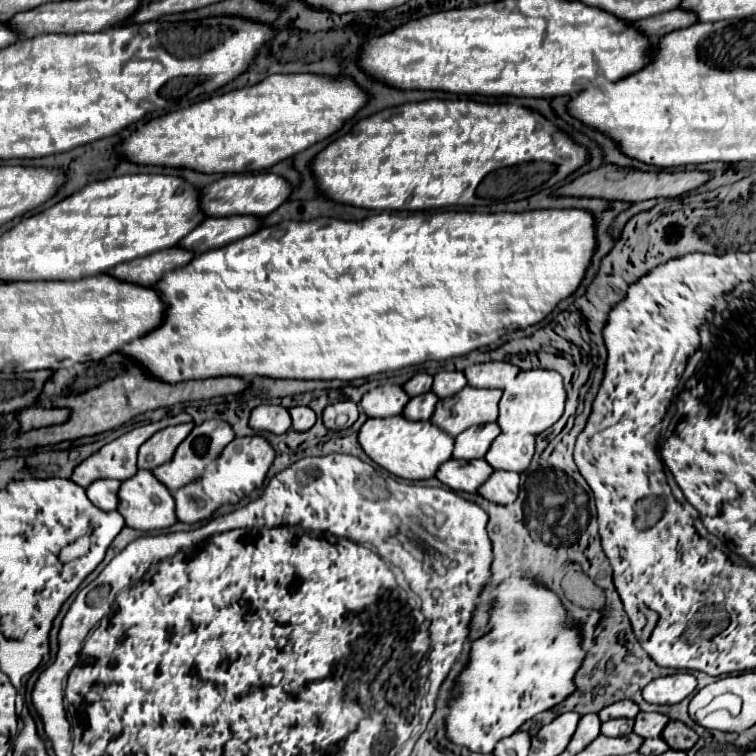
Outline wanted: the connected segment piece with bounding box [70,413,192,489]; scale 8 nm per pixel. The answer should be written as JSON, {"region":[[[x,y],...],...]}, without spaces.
{"region":[[[180,413],[180,415],[174,415],[174,417],[168,417],[168,419],[162,419],[162,421],[156,421],[156,423],[150,423],[150,425],[144,425],[144,427],[138,427],[138,429],[132,429],[130,433],[124,433],[122,437],[106,443],[102,449],[98,449],[96,453],[92,453],[88,459],[84,459],[72,473],[72,481],[80,487],[88,487],[92,481],[98,481],[98,479],[118,479],[118,481],[126,481],[130,479],[132,475],[136,475],[138,467],[136,467],[136,453],[138,453],[138,447],[148,439],[152,437],[156,431],[168,427],[168,425],[180,425],[180,423],[188,423],[192,421],[190,415],[186,413]]]}

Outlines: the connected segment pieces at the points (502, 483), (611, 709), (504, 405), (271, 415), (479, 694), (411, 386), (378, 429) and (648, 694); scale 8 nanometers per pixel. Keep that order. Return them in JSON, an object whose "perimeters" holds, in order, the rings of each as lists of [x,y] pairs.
{"perimeters":[[[[494,471],[490,479],[478,489],[478,495],[484,499],[498,503],[498,505],[508,505],[516,499],[518,495],[518,481],[520,475],[512,471]]],[[[624,699],[624,701],[616,701],[616,703],[608,705],[608,707],[604,707],[598,713],[598,717],[600,717],[600,721],[608,721],[608,719],[616,719],[616,717],[634,719],[638,713],[640,713],[638,705],[634,701],[630,701],[630,699]]],[[[546,369],[520,371],[514,385],[504,389],[504,395],[498,405],[500,413],[496,423],[500,425],[502,433],[524,431],[538,435],[560,419],[560,415],[564,413],[564,405],[566,405],[566,391],[562,385],[562,377],[556,371],[546,371]]],[[[260,405],[250,415],[250,427],[254,431],[270,431],[280,435],[290,429],[290,415],[284,407],[278,405]]],[[[516,575],[504,581],[496,593],[490,627],[490,633],[472,643],[470,663],[456,679],[448,715],[448,739],[456,745],[468,747],[474,753],[492,753],[494,745],[518,731],[524,721],[564,701],[572,693],[572,675],[576,675],[576,667],[580,667],[585,657],[580,647],[580,631],[570,625],[568,613],[558,595],[542,587],[538,577]]],[[[416,373],[410,381],[404,383],[404,391],[410,395],[410,397],[416,397],[416,395],[422,395],[422,393],[428,393],[432,387],[432,377],[428,373]]],[[[396,415],[386,419],[368,419],[360,427],[358,443],[364,449],[364,453],[386,471],[408,481],[420,481],[434,477],[438,467],[452,457],[454,437],[436,429],[430,421],[418,423],[418,421],[408,421],[402,415]]],[[[674,673],[654,679],[644,687],[644,699],[656,705],[672,705],[686,699],[696,689],[696,677],[690,673]]]]}

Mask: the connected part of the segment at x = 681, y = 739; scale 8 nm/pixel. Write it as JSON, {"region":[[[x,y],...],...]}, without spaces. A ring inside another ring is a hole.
{"region":[[[670,721],[662,731],[662,739],[670,745],[670,749],[688,751],[694,747],[698,735],[696,735],[696,731],[686,727],[682,721]]]}

